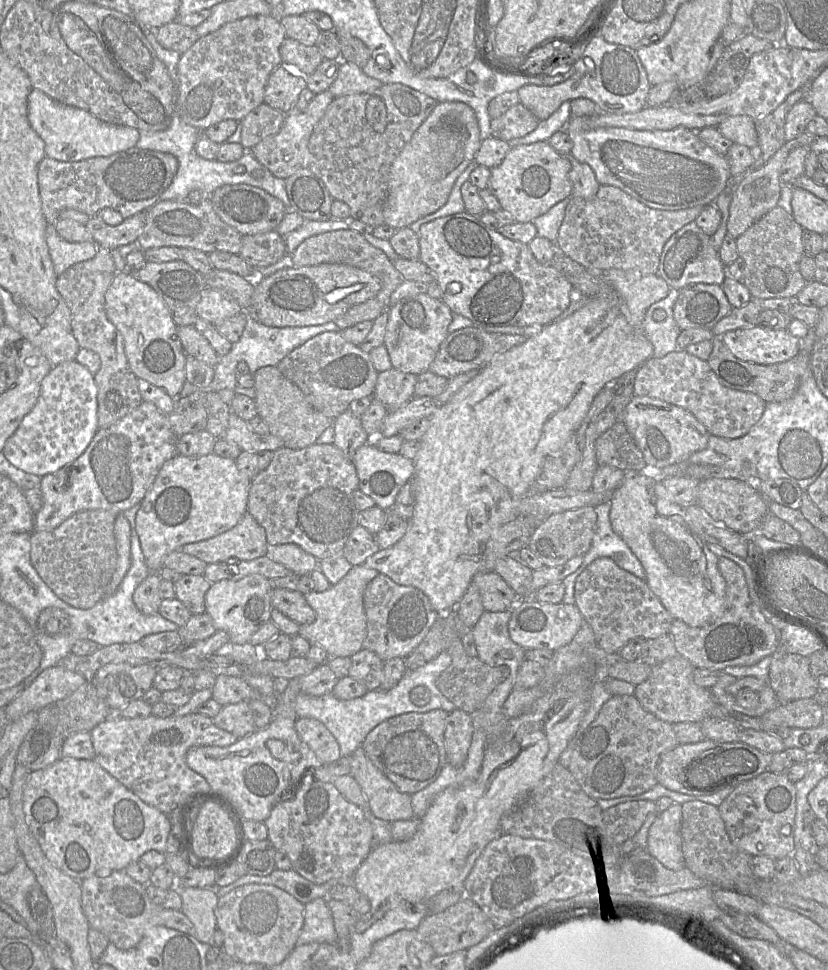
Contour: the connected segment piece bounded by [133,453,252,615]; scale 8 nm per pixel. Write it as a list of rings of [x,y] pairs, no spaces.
[[[210,453],[201,457],[176,454],[160,469],[136,515],[136,530],[150,574],[133,593],[133,602],[145,615],[159,613],[160,570],[164,558],[189,543],[213,538],[236,526],[248,510],[252,480],[242,474],[236,460]]]

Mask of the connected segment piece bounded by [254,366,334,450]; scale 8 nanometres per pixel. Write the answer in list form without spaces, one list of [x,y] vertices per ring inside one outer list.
[[[277,366],[260,368],[254,374],[256,389],[255,403],[260,416],[269,426],[269,433],[284,442],[284,447],[303,449],[314,443],[330,426],[334,419],[316,410],[307,400],[301,389],[286,378]]]

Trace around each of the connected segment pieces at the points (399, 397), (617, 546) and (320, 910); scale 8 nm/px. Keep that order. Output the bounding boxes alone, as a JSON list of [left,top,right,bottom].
[[371,368,417,412],[562,502,646,604],[296,898,337,946]]

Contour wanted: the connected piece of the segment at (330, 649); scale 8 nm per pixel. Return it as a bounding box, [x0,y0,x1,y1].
[299,565,380,658]

